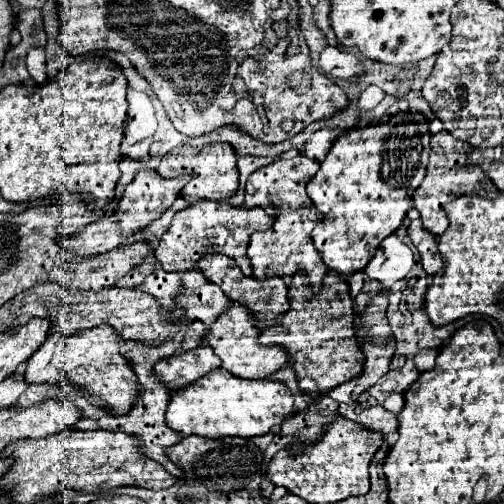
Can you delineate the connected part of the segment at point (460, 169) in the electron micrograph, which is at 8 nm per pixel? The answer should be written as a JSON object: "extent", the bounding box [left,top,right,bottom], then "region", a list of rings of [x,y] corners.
{"extent":[414,131,498,235],"region":[[[440,131],[432,137],[426,179],[414,191],[414,207],[420,211],[424,229],[430,231],[432,235],[442,235],[442,207],[448,201],[460,195],[478,195],[478,197],[488,197],[488,199],[494,199],[498,195],[498,189],[488,179],[488,175],[484,175],[480,167],[468,163],[470,149],[472,147],[468,143],[454,139],[452,135],[448,135],[448,131]]]}

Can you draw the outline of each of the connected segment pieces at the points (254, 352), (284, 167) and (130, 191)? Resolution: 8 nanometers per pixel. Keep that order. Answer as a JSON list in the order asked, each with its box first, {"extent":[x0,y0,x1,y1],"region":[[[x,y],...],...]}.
[{"extent":[202,307,288,379],"region":[[[234,307],[222,311],[216,323],[208,327],[208,333],[204,333],[202,343],[212,347],[214,353],[222,359],[222,369],[240,379],[266,379],[288,363],[288,353],[282,347],[264,347],[258,343],[256,329],[246,329],[246,309],[242,311],[242,307],[238,311],[234,311]]]},{"extent":[244,155,320,213],"region":[[[296,155],[294,159],[288,161],[274,161],[256,173],[250,175],[246,183],[246,203],[244,207],[262,207],[272,213],[280,213],[284,209],[300,209],[300,207],[310,207],[312,201],[306,195],[306,183],[316,175],[320,163],[314,159],[308,159],[306,155]]]},{"extent":[58,171,190,257],"region":[[[140,171],[136,175],[136,179],[126,187],[124,197],[120,199],[114,215],[100,217],[98,221],[86,225],[86,229],[72,235],[70,239],[60,237],[58,243],[78,257],[94,257],[100,253],[108,253],[108,251],[124,245],[130,235],[146,229],[154,219],[162,217],[162,213],[166,209],[170,209],[172,203],[178,199],[178,195],[180,195],[182,187],[188,183],[188,179],[190,179],[190,175],[182,175],[176,179],[162,179],[156,171]]]}]

